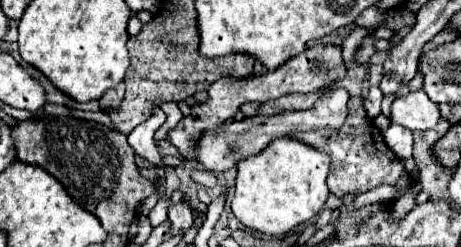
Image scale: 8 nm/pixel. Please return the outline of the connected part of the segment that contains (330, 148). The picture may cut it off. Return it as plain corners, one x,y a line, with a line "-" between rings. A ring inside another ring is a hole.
356,26
350,32
350,36
344,40
344,62
348,66
348,72
336,84
336,86
346,86
346,90
350,90
350,114
348,114
344,126
338,132
334,132
334,130
312,130
306,134
292,134
290,136
290,138
298,138
298,140
326,152
332,158
328,188
338,198
344,198
348,192
368,192
380,184
396,184
402,176
402,170
404,170
400,158
386,146
380,130
372,124
372,120
366,118
366,110
364,110
362,98
360,98
360,88
362,88
362,82
366,76
366,66
356,66
354,52
356,52
360,40
376,29
376,27

